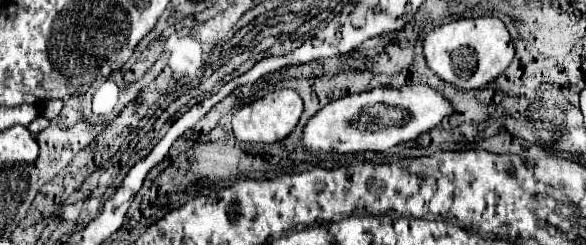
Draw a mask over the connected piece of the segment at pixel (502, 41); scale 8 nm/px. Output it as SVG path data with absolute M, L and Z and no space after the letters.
M496 17L460 19L440 25L424 39L424 57L428 67L446 83L458 89L482 89L494 83L512 63L514 45L506 25Z

